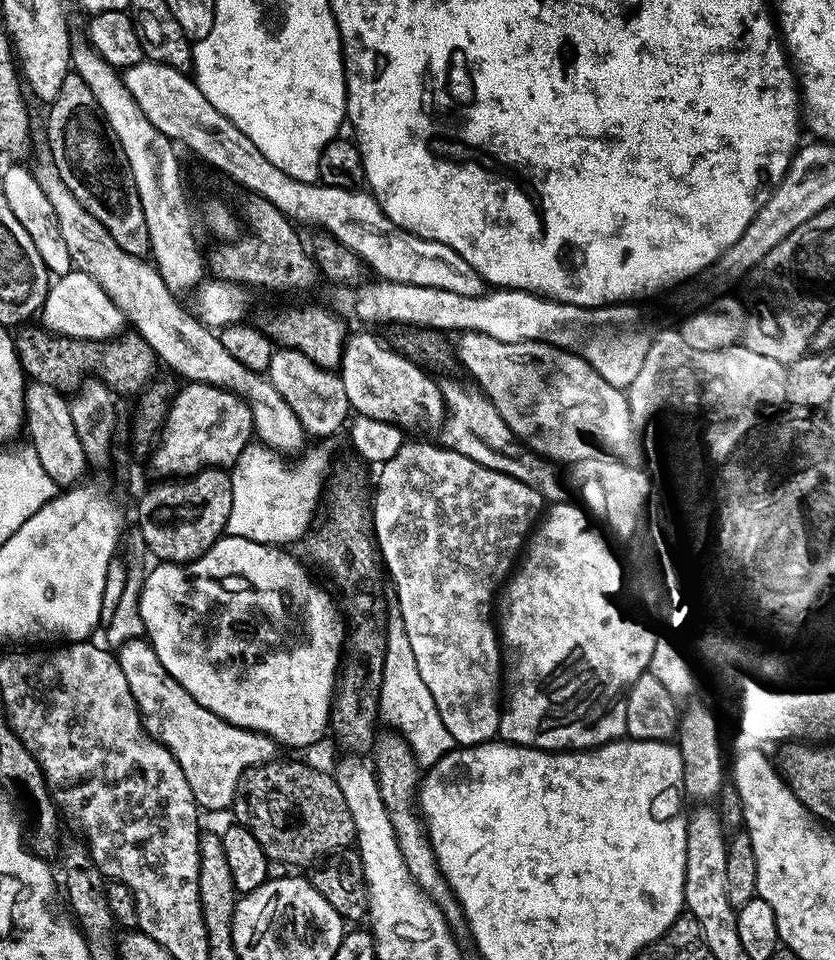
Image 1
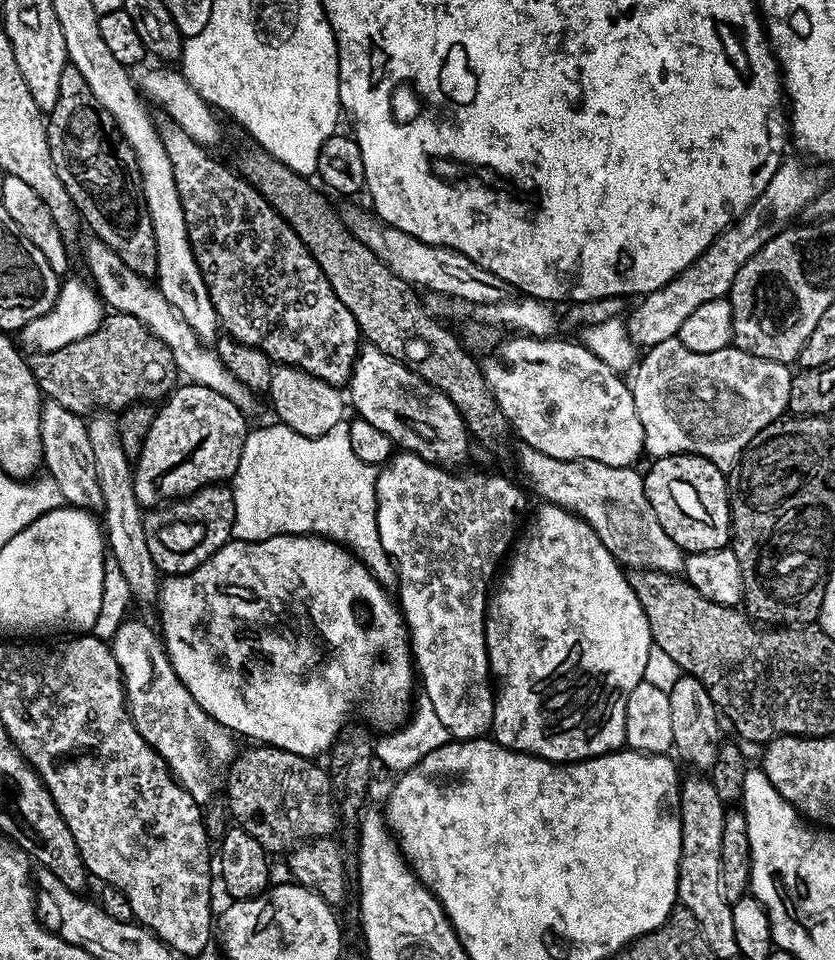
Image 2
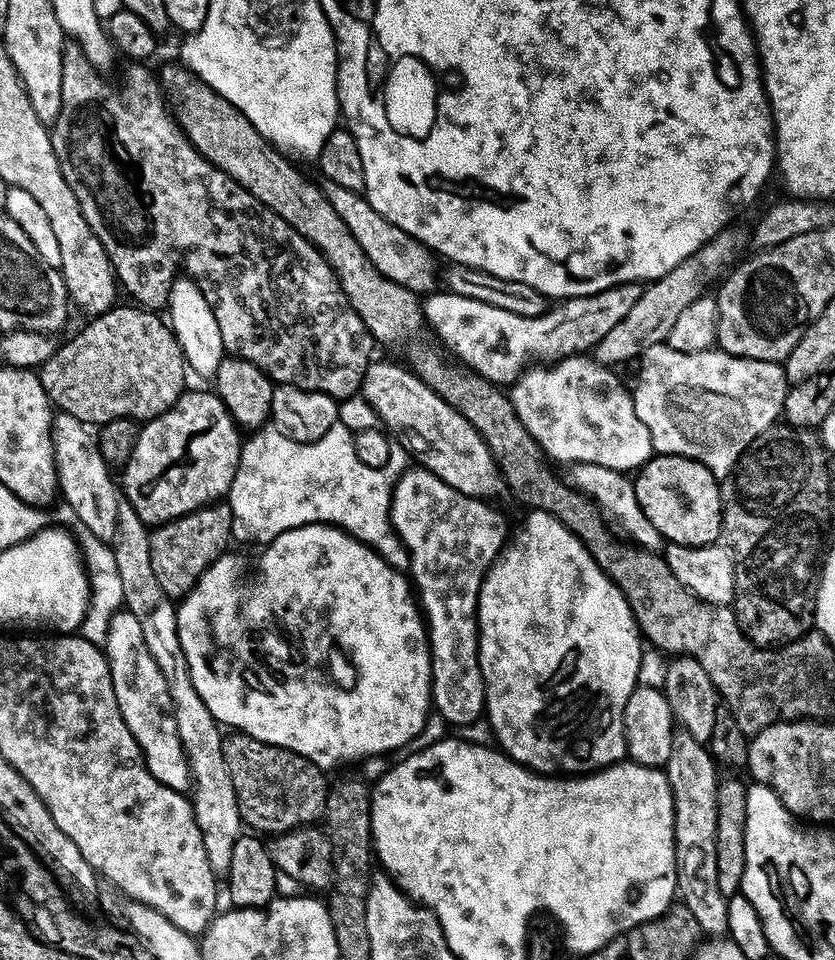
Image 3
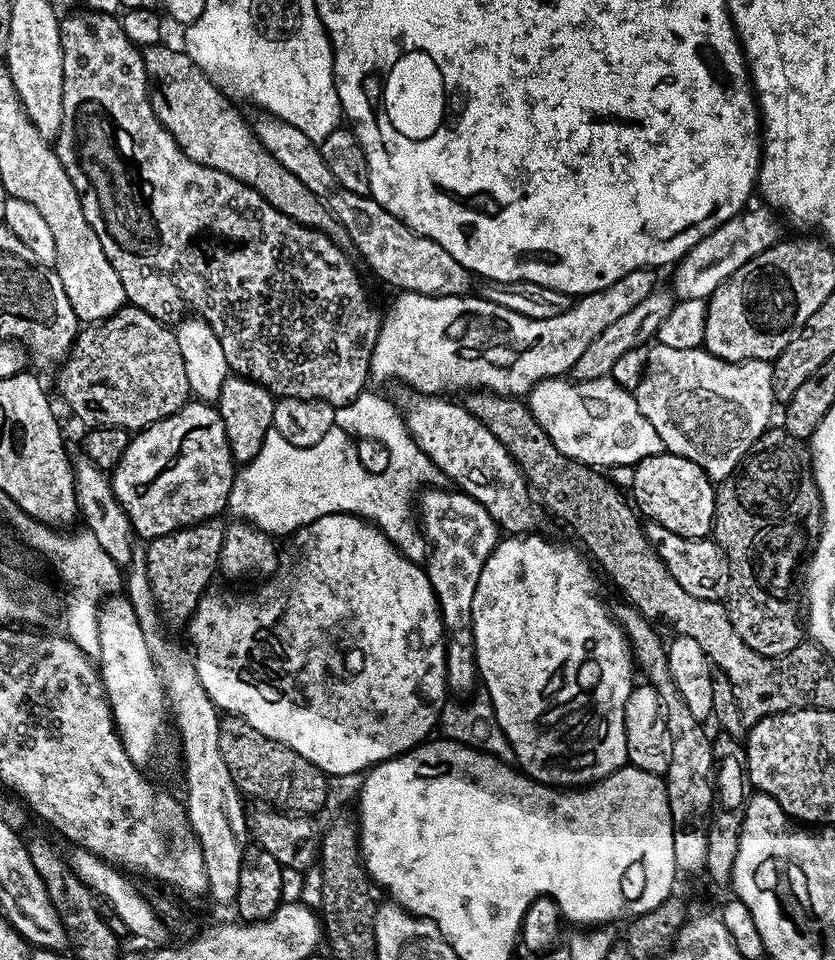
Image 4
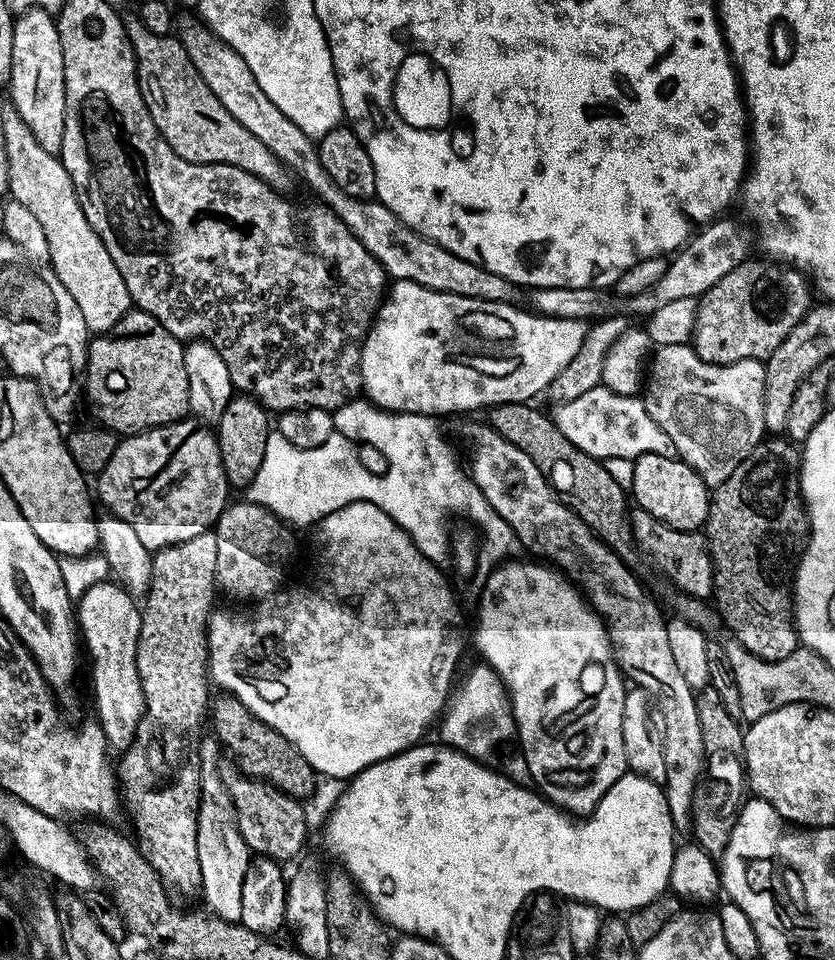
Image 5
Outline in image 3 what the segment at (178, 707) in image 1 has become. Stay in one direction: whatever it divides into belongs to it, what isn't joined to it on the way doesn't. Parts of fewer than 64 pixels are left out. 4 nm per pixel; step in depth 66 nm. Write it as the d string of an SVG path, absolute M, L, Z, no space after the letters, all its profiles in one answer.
M126 610L116 612L114 618L110 618L110 630L102 647L108 658L118 710L122 710L126 726L130 726L130 734L134 734L150 774L154 774L158 782L187 793L192 788L192 772L188 768L184 743L178 734L172 695L168 689L168 680L150 654L142 634L142 622L138 622L138 618Z

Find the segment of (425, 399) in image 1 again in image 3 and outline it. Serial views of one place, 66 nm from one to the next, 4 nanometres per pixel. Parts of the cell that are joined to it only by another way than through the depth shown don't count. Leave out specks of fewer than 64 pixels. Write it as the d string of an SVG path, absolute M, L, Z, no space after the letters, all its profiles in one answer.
M369 363L367 370L364 371L362 395L376 412L379 423L393 437L398 438L399 443L414 457L415 463L427 472L432 472L438 478L442 478L442 482L454 486L454 490L467 496L496 498L492 496L498 495L500 491L504 492L506 483L500 475L500 468L496 464L496 459L492 457L492 451L486 446L482 434L478 434L478 430L474 430L474 426L470 426L470 422L466 422L466 418L462 418L458 410L451 408L441 396L434 390L430 390L430 386L426 386L426 382L422 382L411 367L404 365L403 368L400 364L376 363Z

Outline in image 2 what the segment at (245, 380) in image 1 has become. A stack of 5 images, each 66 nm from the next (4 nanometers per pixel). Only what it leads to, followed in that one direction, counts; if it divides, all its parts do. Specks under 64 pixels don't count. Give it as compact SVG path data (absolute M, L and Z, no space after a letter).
M92 238L89 241L84 248L84 260L88 263L94 280L92 282L101 301L112 312L130 314L147 326L168 347L176 363L177 373L185 381L198 386L210 386L210 390L218 390L218 394L230 398L230 402L234 402L234 406L238 406L240 412L247 413L248 408L254 407L258 400L257 393L245 386L237 376L230 374L230 370L226 370L216 351L199 340L190 326L186 326L186 322L174 310L174 306L166 302L159 287L151 279L139 276L137 272L130 270L130 266L126 266L126 262L122 262L122 258L118 258L118 254L110 250L110 246L106 246L101 240Z

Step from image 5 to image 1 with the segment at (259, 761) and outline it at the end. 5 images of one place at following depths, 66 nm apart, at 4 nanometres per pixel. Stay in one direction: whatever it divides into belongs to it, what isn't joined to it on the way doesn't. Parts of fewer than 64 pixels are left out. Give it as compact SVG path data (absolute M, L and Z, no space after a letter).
M277 758L269 764L246 769L240 776L230 812L236 815L235 823L258 838L258 846L262 846L269 860L289 866L315 865L328 858L323 856L347 844L349 847L356 839L354 818L350 818L346 798L342 798L342 790L338 790L335 775L296 760Z

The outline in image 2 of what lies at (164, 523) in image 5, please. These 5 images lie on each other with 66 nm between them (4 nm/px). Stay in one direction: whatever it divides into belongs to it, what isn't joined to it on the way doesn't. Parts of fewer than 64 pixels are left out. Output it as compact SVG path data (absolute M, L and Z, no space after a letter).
M181 383L159 405L142 454L134 461L132 485L138 502L151 510L173 500L183 500L199 488L231 481L242 458L242 446L250 431L245 413L210 386Z

